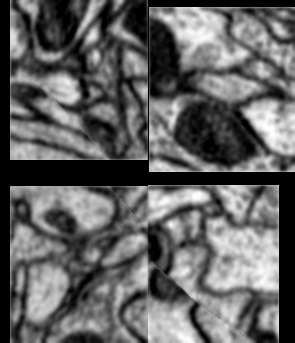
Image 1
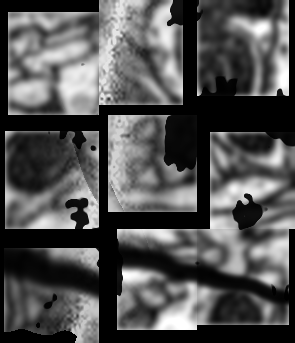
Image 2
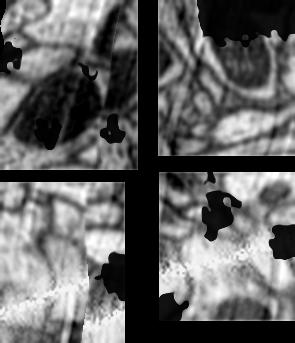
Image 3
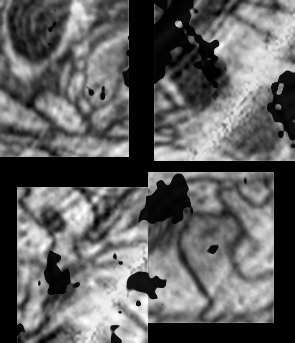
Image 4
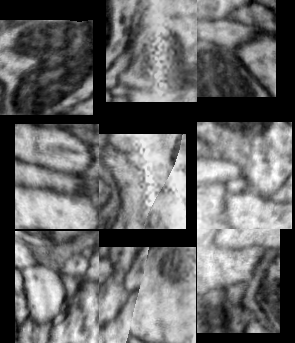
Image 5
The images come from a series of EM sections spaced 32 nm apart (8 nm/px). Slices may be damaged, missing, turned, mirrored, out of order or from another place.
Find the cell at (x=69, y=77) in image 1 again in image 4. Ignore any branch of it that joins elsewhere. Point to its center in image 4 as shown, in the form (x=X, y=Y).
(x=70, y=118)

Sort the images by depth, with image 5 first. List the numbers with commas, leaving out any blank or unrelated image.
5, 1, 3, 2, 4

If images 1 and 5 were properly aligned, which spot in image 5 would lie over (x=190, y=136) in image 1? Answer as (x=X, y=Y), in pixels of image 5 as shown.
(x=197, y=79)

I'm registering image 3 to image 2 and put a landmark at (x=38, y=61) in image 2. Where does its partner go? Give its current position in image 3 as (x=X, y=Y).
(x=36, y=30)

